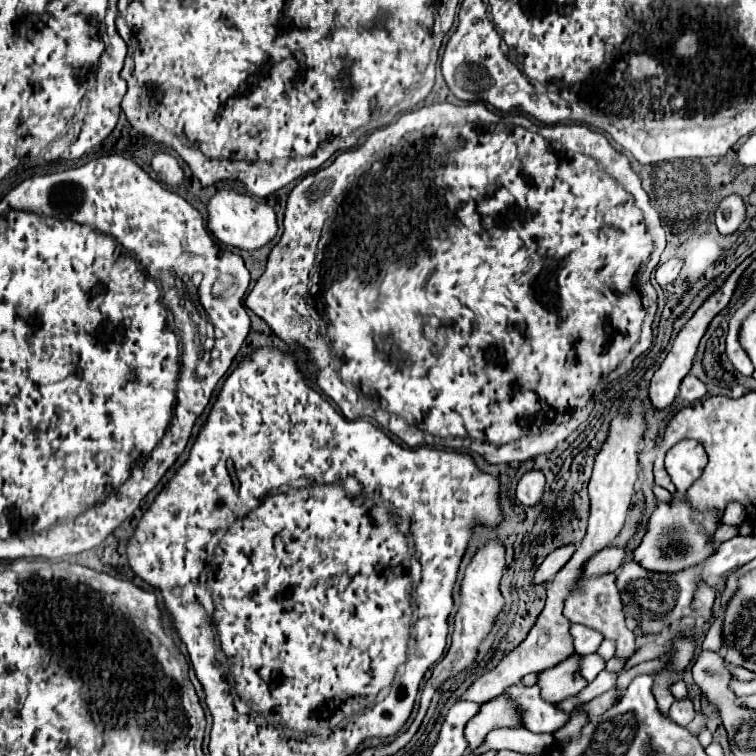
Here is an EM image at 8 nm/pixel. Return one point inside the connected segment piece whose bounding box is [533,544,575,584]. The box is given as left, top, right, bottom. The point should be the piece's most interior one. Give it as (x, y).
(558, 558)

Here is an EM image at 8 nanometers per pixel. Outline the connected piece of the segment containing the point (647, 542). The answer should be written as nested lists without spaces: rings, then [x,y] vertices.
[[[675,494],[671,504],[657,502],[657,508],[649,520],[647,534],[639,548],[633,552],[635,562],[653,572],[679,572],[683,568],[703,562],[709,554],[715,552],[717,544],[709,542],[709,536],[717,528],[719,520],[713,514],[703,514],[693,510],[683,502],[683,496]]]

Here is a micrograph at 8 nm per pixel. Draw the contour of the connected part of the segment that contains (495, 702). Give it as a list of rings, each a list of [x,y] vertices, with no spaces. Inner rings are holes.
[[[497,696],[479,706],[479,712],[465,726],[465,740],[469,750],[479,748],[487,734],[495,728],[505,728],[505,696]]]

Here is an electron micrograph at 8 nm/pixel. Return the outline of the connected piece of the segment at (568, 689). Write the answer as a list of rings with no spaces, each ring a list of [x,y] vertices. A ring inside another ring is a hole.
[[[573,654],[563,660],[563,664],[539,674],[537,684],[541,688],[541,696],[547,702],[563,702],[571,696],[577,696],[587,686],[587,680],[579,674],[579,660],[581,656]]]

